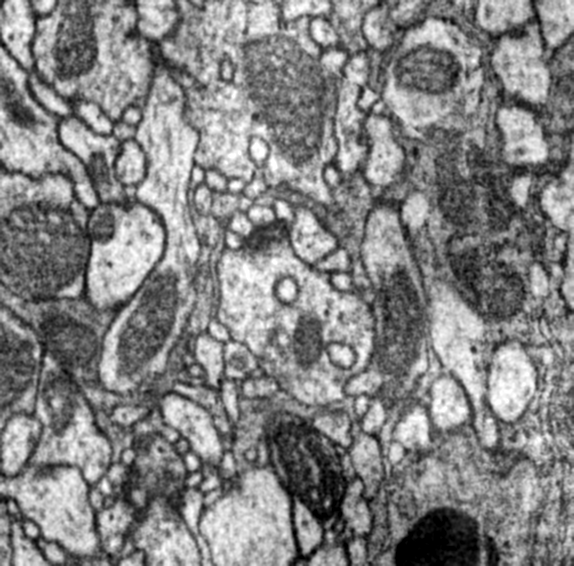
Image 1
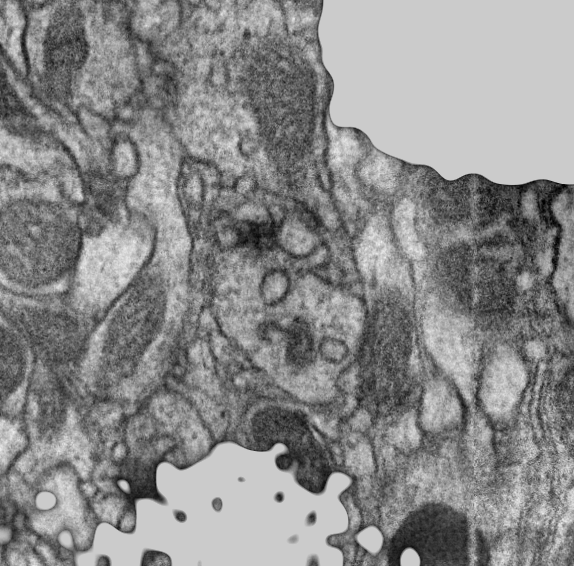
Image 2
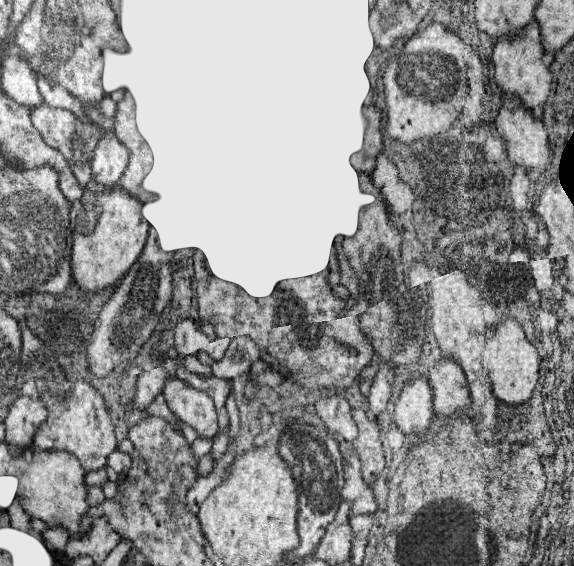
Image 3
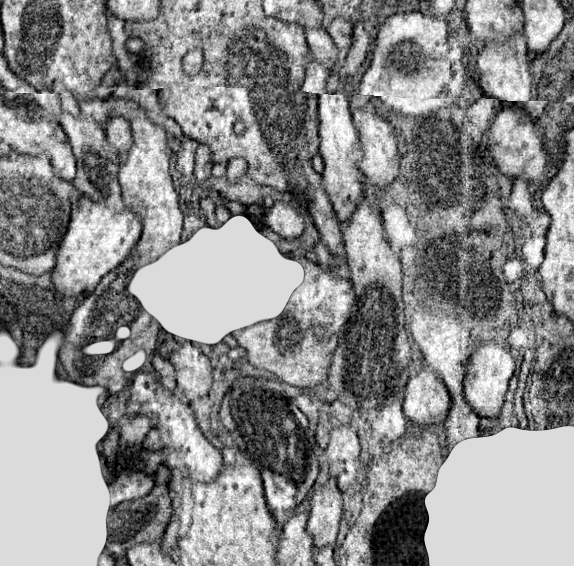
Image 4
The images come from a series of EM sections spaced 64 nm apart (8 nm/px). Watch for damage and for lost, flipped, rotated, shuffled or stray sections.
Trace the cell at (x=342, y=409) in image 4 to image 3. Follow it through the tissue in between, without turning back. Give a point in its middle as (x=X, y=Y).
(x=380, y=394)

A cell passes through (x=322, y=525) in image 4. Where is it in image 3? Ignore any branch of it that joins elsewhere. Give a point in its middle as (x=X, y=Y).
(x=357, y=492)

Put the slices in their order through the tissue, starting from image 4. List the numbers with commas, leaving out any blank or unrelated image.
4, 2, 1, 3

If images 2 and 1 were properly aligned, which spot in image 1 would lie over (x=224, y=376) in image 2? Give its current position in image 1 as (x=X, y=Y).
(x=233, y=382)

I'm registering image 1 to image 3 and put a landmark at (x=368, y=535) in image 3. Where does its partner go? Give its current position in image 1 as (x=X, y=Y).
(x=367, y=543)

